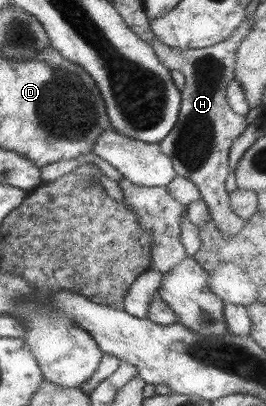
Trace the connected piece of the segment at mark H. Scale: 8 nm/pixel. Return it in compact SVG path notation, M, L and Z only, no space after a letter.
M243 19L237 28L225 39L213 46L195 49L179 49L177 47L169 47L163 45L161 41L153 37L153 41L148 42L148 46L153 48L154 56L159 60L160 64L167 68L170 72L179 72L184 77L184 88L180 91L180 108L176 124L173 129L158 143L160 151L169 157L172 162L172 168L176 175L183 176L197 187L200 199L205 202L208 214L215 221L215 225L219 231L223 233L223 237L233 237L241 227L244 220L239 218L230 208L228 200L229 194L223 189L223 182L230 170L228 169L229 147L233 144L233 140L240 136L245 128L249 125L246 118L240 114L235 114L233 110L225 103L225 88L227 84L234 78L234 55L235 50L250 31L249 21Z

